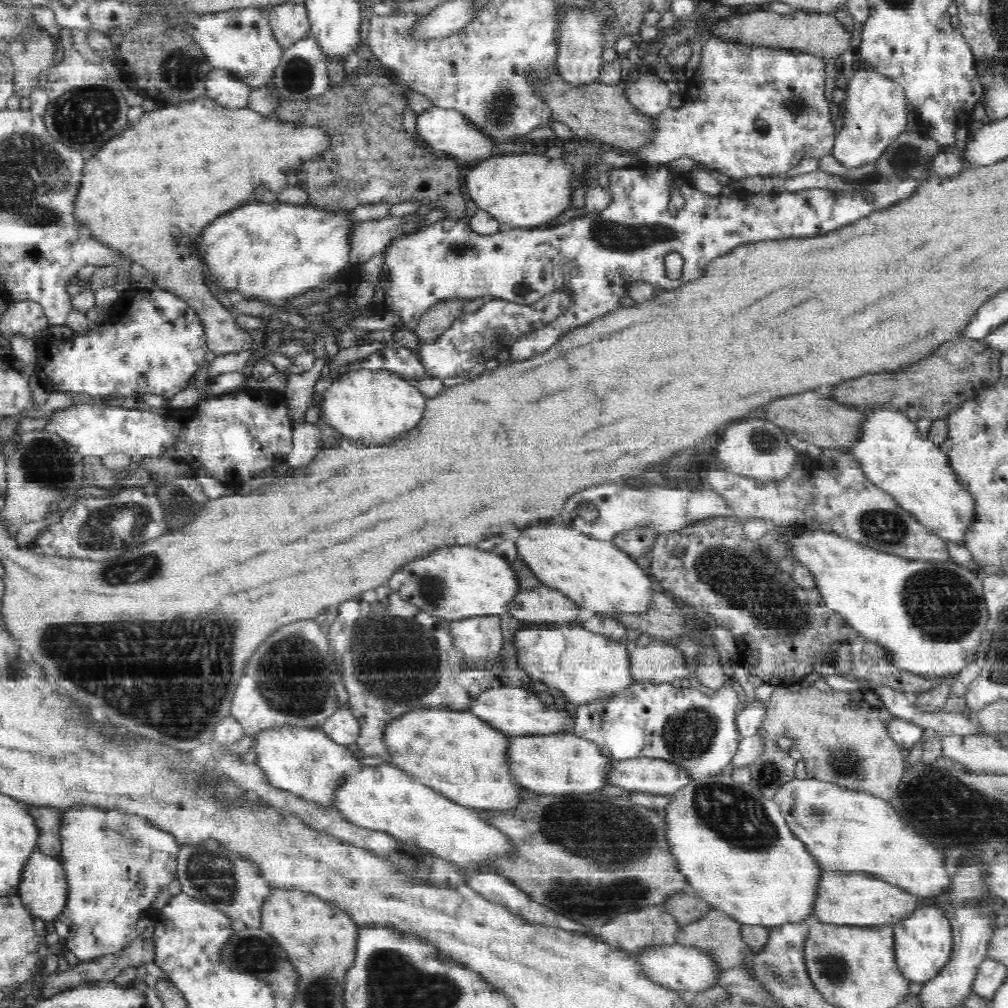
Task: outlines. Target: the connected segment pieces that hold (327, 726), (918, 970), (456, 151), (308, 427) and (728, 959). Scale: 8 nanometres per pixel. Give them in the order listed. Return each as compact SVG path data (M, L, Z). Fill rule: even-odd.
M350 702L343 706L338 704L337 710L322 722L320 728L330 738L344 745L354 743L360 734L360 723L354 716Z
M922 904L904 920L894 924L895 957L898 967L911 982L932 980L950 961L953 953L953 931L949 918L936 904Z
M433 106L424 110L424 112L418 113L416 128L418 136L421 136L430 148L438 153L446 153L451 158L463 159L470 165L490 158L490 155L496 151L492 141L484 140L484 135L476 132L476 129L472 129L472 126L464 121L464 117L452 109Z
M304 421L296 423L293 428L292 450L286 462L291 470L303 468L316 458L322 448L316 425Z
M714 908L701 919L684 927L678 934L678 942L712 951L724 970L744 965L749 954L742 933L744 924Z

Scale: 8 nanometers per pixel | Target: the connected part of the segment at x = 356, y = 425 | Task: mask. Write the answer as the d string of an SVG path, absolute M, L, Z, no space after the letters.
M385 370L346 372L323 394L323 416L344 437L364 444L386 444L414 428L424 414L430 397L400 375Z

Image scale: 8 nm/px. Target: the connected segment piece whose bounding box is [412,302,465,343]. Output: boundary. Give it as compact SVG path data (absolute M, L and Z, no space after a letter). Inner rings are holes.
M444 302L444 304L432 306L432 309L426 311L416 322L413 333L424 343L436 340L457 317L461 316L464 304Z

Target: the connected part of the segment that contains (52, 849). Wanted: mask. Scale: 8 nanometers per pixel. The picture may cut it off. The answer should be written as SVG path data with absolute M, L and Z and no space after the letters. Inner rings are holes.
M31 805L30 811L34 813L39 823L40 838L38 852L52 855L58 862L63 864L61 830L66 809Z

